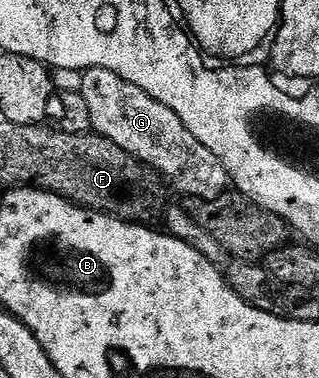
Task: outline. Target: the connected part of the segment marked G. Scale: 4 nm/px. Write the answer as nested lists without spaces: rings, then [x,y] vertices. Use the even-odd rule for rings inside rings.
[[[91,68],[84,73],[83,95],[93,115],[93,128],[100,135],[160,172],[174,185],[177,183],[187,195],[197,200],[214,200],[230,191],[231,177],[223,161],[187,130],[175,110],[151,98],[139,86],[106,68]]]

